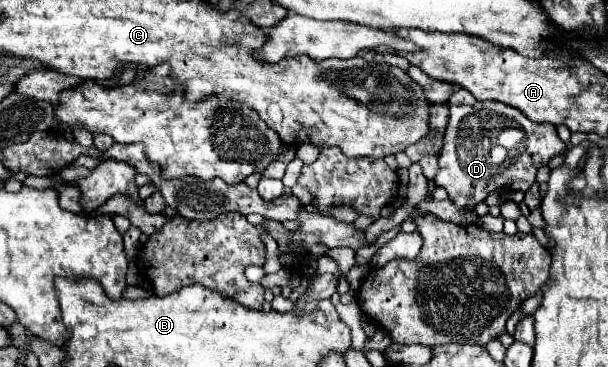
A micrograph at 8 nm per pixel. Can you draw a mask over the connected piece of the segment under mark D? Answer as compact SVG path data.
M458 88L448 100L448 106L450 122L434 182L444 188L450 200L460 208L474 208L494 190L526 192L534 184L536 170L566 150L554 126L530 122L520 110L502 102L480 102L464 88Z

